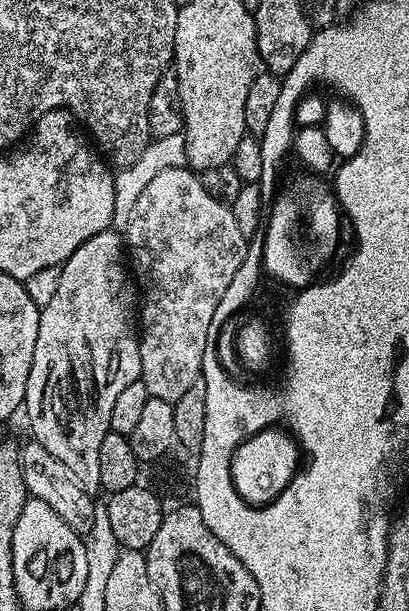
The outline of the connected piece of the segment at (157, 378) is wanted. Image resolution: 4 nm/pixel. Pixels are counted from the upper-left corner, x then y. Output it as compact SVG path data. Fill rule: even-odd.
M184 166L164 169L144 185L124 228L124 247L140 292L140 382L148 389L151 399L174 404L202 377L208 325L212 325L216 305L228 293L232 277L244 265L248 237L240 233L233 210L221 199L212 197L204 189L201 178L189 166Z

